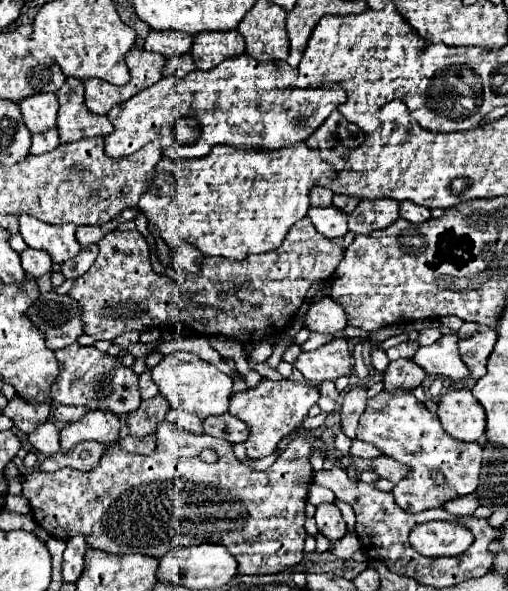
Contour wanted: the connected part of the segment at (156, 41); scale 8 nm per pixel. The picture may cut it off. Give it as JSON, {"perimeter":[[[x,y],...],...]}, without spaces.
{"perimeter":[[[175,29],[173,31],[151,31],[145,41],[147,51],[161,53],[167,59],[187,53],[191,45],[193,45],[193,37],[189,33],[175,31]]]}

